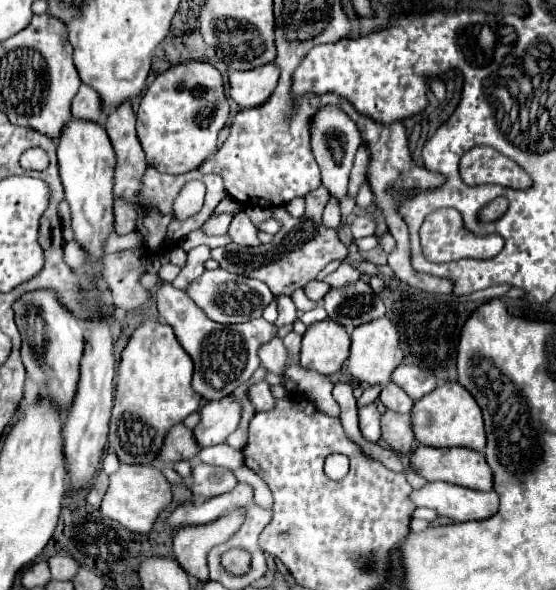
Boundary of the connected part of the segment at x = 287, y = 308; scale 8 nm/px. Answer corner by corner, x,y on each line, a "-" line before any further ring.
279,295
277,297
277,305
279,305
279,317
277,317
277,321
273,325
279,329
279,327
289,325
289,323
295,321
295,311
297,309
295,309
295,305
293,305
289,295

